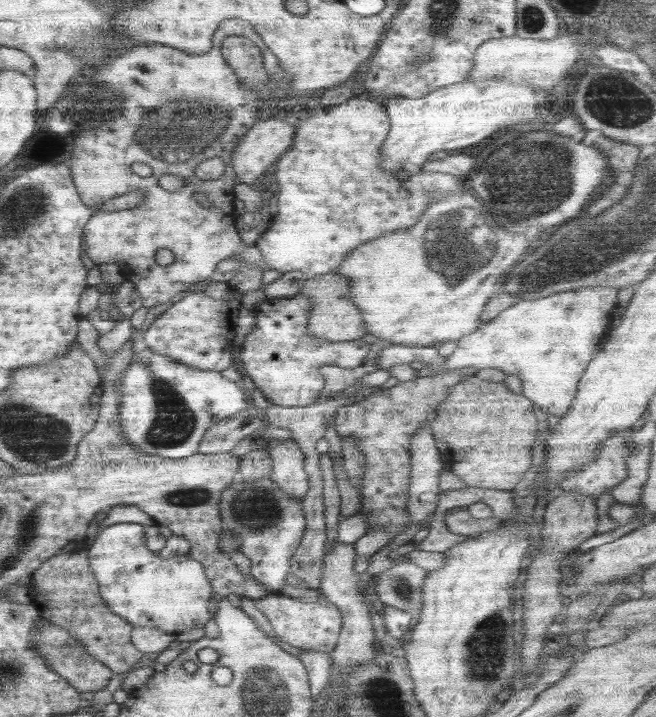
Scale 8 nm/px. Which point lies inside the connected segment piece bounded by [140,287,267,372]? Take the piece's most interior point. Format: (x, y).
(195, 331)

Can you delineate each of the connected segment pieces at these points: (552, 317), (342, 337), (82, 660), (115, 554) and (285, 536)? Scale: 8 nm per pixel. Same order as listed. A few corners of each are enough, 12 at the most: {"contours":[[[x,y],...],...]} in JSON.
{"contours":[[[620,287],[521,300],[436,368],[496,368],[556,420]],[[308,276],[309,335],[326,342],[368,338],[349,297],[351,282]],[[40,617],[33,642],[45,664],[80,693],[112,677],[74,635]],[[108,525],[88,564],[132,631],[204,628],[214,594],[188,554]],[[271,477],[237,479],[218,516],[280,592],[307,525],[300,500]]]}

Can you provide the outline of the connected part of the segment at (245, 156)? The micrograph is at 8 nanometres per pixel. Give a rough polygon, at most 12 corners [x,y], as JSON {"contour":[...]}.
{"contour":[[270,118],[236,145],[231,166],[248,188],[271,172],[296,128]]}

